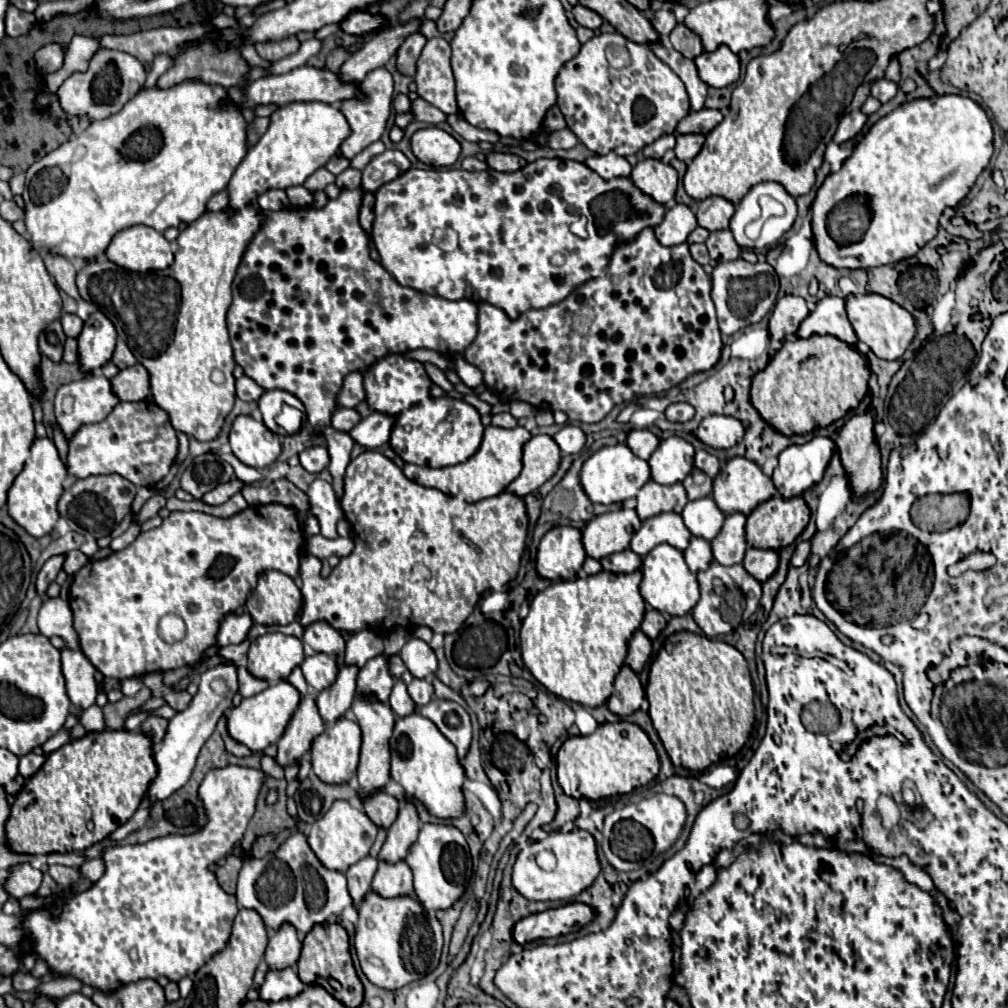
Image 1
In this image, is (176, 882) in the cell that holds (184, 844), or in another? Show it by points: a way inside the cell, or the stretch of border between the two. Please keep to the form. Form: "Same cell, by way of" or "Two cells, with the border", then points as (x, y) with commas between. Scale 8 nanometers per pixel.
Same cell, by way of (182, 875)

